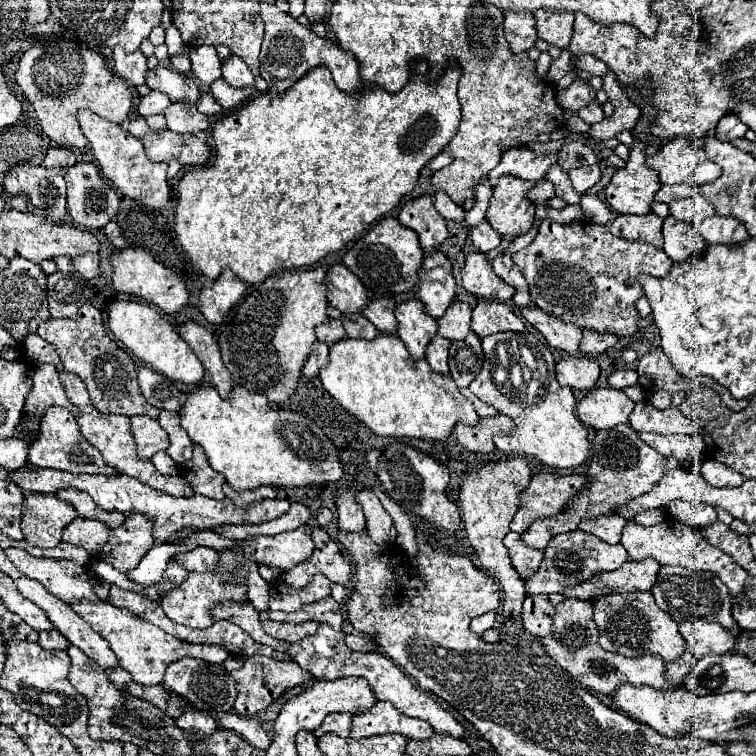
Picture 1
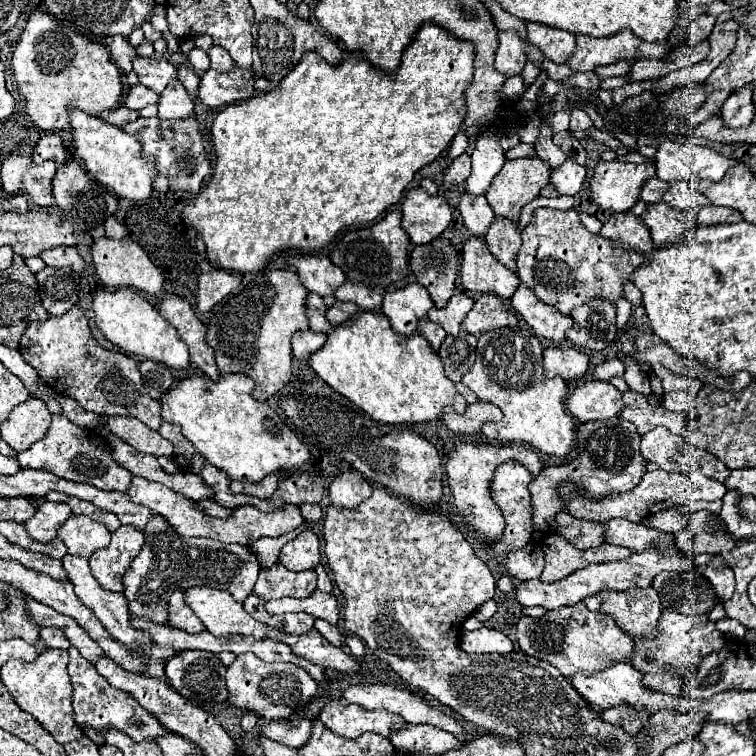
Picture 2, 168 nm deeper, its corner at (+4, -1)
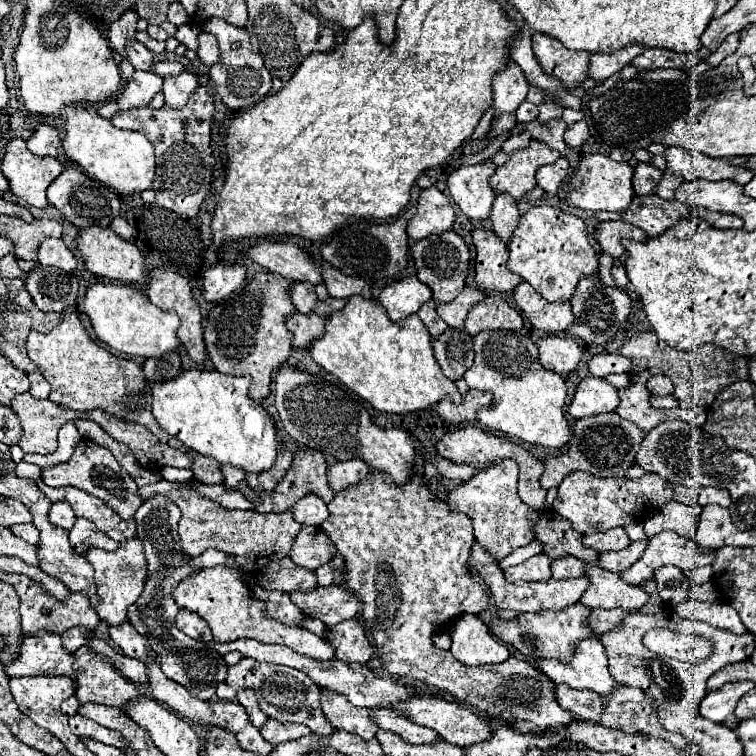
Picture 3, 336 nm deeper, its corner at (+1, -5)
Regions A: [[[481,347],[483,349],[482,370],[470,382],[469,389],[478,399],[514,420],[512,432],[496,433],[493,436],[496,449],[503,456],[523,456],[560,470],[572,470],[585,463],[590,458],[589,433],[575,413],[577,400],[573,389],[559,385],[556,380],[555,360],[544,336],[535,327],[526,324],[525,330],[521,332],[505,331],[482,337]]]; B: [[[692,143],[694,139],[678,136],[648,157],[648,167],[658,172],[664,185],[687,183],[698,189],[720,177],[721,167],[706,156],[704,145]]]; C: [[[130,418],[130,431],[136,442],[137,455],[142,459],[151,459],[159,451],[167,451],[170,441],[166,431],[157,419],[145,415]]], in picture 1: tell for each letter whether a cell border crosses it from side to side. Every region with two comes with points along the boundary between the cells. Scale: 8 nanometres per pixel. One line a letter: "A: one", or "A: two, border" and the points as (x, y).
A: one
B: one
C: one

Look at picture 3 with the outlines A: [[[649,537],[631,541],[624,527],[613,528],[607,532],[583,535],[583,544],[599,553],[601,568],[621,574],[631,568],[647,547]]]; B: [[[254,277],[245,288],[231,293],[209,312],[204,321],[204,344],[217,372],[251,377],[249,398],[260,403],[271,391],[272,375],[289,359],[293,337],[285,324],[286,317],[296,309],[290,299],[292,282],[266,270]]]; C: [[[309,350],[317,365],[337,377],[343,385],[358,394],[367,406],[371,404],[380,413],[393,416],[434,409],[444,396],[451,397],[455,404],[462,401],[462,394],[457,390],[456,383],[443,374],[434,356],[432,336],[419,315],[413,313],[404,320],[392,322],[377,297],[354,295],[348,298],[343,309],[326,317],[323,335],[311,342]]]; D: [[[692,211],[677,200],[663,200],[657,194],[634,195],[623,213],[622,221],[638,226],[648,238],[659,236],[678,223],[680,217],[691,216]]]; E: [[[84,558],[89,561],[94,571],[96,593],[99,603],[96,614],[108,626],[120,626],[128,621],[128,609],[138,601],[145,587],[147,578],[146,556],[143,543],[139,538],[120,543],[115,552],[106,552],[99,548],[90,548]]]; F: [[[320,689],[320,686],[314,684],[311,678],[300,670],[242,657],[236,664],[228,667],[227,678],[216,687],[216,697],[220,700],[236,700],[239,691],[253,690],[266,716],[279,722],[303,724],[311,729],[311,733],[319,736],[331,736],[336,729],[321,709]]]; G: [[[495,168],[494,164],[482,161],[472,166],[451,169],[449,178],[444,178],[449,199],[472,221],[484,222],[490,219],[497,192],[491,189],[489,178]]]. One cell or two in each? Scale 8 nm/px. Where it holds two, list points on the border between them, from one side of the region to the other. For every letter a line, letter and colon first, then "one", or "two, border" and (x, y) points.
A: two, border (631, 541), (627, 547), (622, 549), (599, 553)
B: one
C: one
D: one
E: one
F: one
G: one

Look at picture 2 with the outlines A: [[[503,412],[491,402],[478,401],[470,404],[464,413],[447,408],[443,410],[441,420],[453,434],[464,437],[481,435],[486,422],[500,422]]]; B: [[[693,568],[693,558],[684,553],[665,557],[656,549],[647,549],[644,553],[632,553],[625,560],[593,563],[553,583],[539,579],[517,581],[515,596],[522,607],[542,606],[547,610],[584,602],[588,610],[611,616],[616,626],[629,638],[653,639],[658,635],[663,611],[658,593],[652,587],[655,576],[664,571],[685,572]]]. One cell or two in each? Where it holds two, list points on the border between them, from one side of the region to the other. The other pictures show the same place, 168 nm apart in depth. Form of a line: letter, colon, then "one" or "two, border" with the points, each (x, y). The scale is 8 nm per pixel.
A: one
B: two, border (651, 586), (631, 587), (623, 591), (603, 590), (586, 597), (583, 601)

